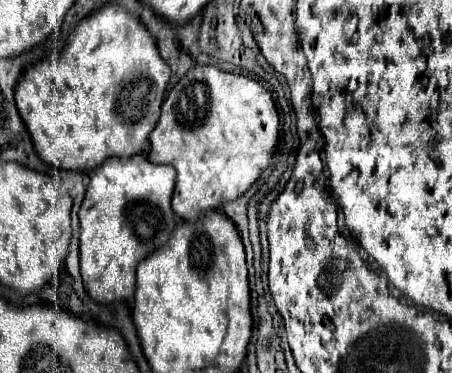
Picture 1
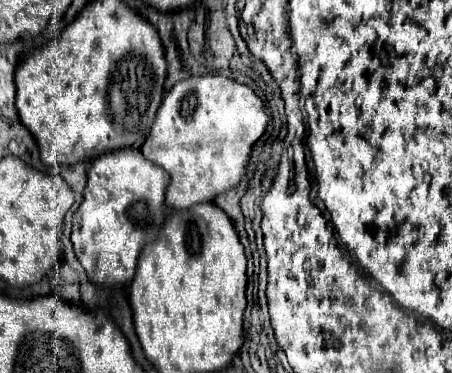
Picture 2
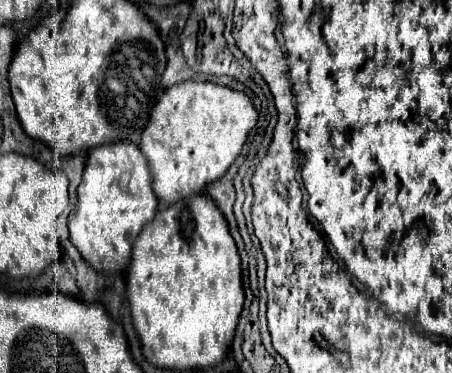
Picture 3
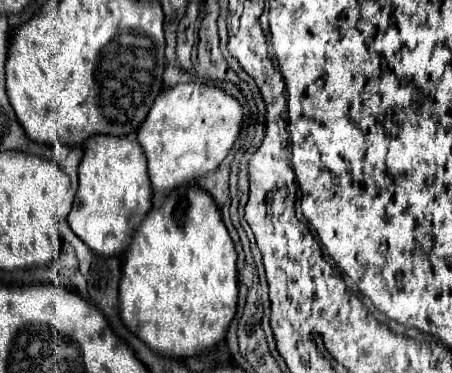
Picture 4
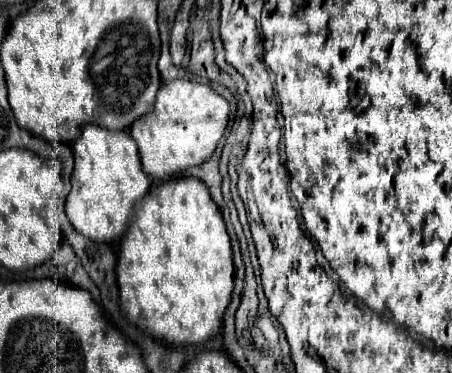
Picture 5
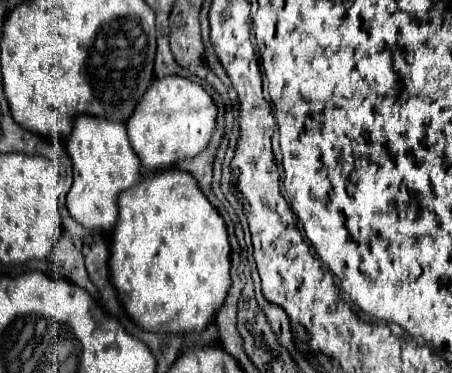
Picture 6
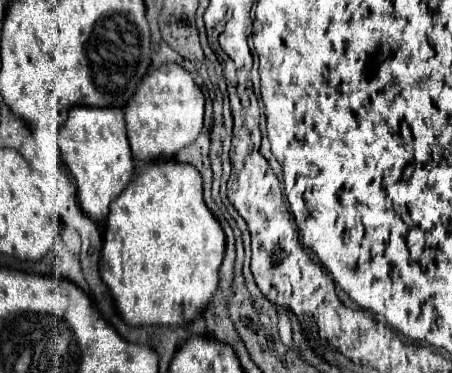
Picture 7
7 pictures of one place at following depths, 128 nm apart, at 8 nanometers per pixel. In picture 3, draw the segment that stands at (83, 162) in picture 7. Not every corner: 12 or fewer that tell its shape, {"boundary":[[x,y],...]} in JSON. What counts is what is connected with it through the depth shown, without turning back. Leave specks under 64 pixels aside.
{"boundary":[[132,142],[90,150],[70,240],[122,270],[156,214]]}

